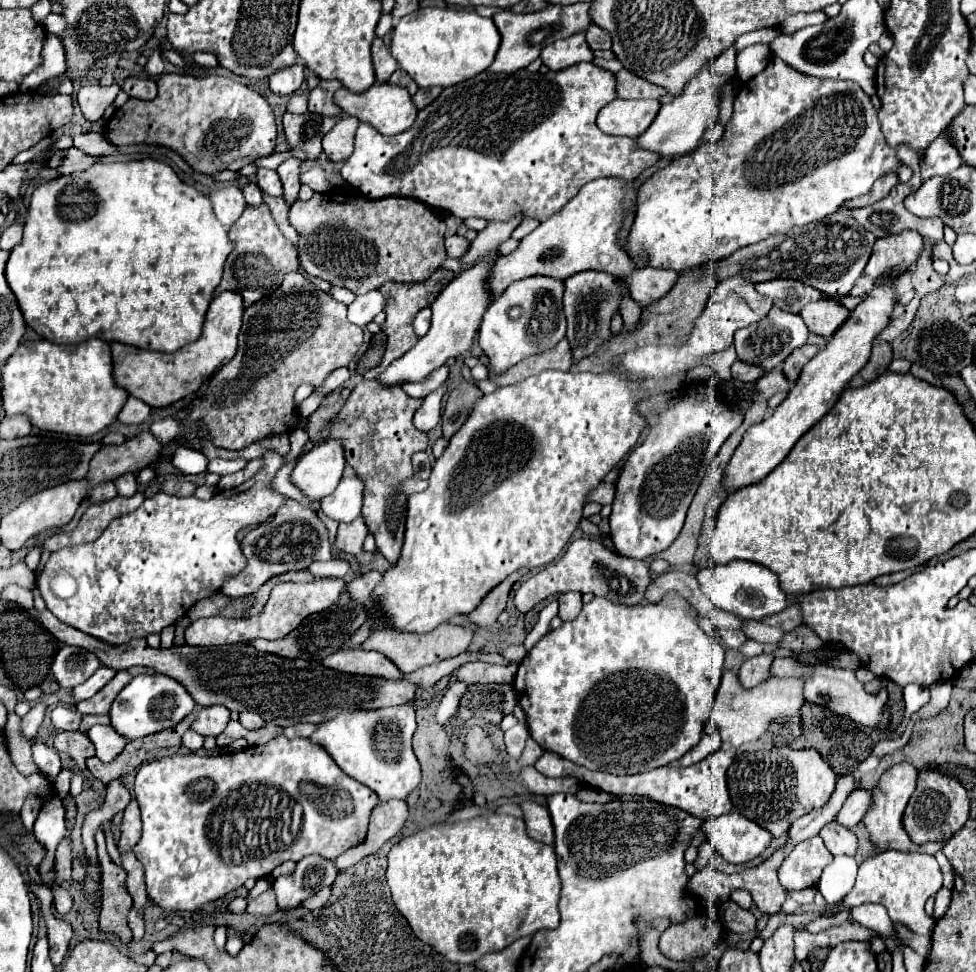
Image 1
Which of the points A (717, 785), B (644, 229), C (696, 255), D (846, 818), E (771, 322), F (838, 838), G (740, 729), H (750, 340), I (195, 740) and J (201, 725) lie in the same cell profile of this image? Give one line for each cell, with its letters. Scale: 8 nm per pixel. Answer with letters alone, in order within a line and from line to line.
A
B C
D
E H
F
G
I
J

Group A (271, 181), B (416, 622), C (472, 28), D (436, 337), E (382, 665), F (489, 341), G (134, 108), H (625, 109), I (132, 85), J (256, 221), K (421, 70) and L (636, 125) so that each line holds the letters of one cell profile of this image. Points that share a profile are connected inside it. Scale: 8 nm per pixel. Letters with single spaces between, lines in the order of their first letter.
A
B
C K
D
E
F
G
H L
I
J

